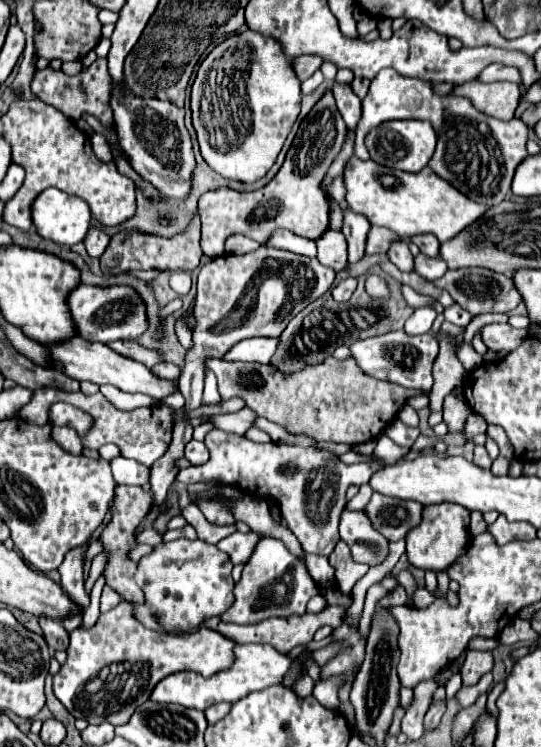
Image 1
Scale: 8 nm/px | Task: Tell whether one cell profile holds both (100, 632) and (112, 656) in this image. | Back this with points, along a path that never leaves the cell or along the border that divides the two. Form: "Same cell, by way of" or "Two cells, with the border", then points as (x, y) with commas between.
Same cell, by way of (118, 650)

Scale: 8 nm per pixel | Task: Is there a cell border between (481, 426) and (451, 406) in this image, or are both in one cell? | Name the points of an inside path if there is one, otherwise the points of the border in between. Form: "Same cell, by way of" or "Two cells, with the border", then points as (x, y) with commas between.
Two cells, with the border (464, 432), (467, 419), (472, 412)

